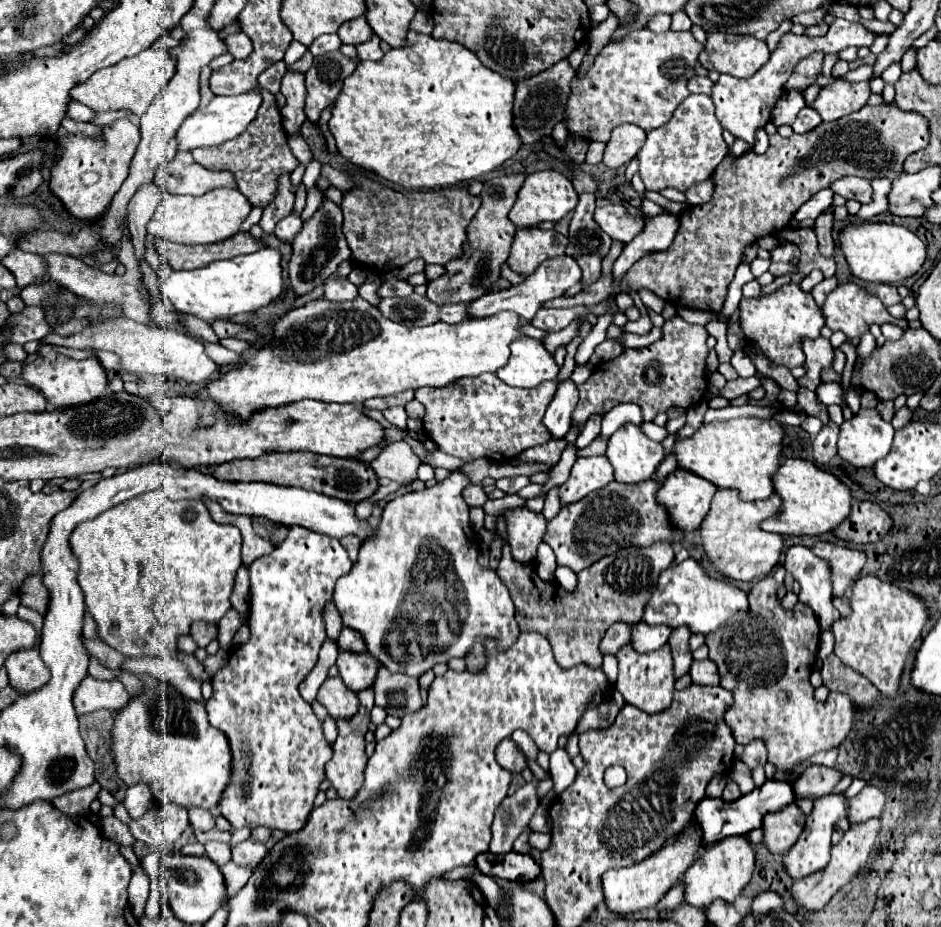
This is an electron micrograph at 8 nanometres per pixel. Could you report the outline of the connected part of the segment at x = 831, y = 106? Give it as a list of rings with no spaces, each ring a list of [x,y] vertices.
[[[834,80],[832,84],[820,90],[818,98],[812,102],[812,108],[820,114],[824,122],[832,122],[860,110],[866,104],[868,96],[870,96],[868,82],[850,84],[844,80]]]

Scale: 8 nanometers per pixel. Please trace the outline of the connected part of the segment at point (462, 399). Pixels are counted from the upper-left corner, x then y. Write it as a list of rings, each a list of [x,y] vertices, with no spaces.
[[[496,374],[476,376],[476,380],[456,380],[448,388],[418,388],[416,400],[424,404],[424,432],[436,446],[464,460],[488,458],[506,464],[520,452],[550,440],[542,416],[556,392],[556,380],[546,380],[536,388],[512,388]]]

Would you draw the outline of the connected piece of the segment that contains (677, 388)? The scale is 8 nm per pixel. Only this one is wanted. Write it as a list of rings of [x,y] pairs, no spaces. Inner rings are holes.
[[[674,316],[672,320],[666,320],[662,330],[664,336],[648,348],[626,348],[618,358],[608,360],[608,364],[602,362],[594,368],[592,376],[578,386],[580,400],[572,412],[572,426],[582,430],[590,416],[604,416],[622,402],[638,404],[642,408],[642,418],[650,422],[656,414],[666,412],[672,406],[690,408],[704,398],[704,390],[708,386],[704,376],[704,364],[708,356],[706,328],[688,324],[680,316]]]

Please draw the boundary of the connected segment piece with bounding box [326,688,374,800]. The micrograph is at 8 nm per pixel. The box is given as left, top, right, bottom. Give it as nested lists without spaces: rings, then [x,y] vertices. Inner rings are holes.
[[[362,690],[358,692],[360,698],[360,712],[350,718],[350,720],[336,720],[338,724],[338,740],[332,744],[334,748],[334,756],[332,760],[326,764],[326,778],[332,782],[332,786],[338,790],[338,796],[344,800],[352,800],[352,796],[356,796],[356,792],[360,790],[362,782],[364,782],[364,768],[366,768],[366,744],[364,744],[364,736],[368,732],[368,724],[370,724],[370,710],[374,706],[374,690]]]

